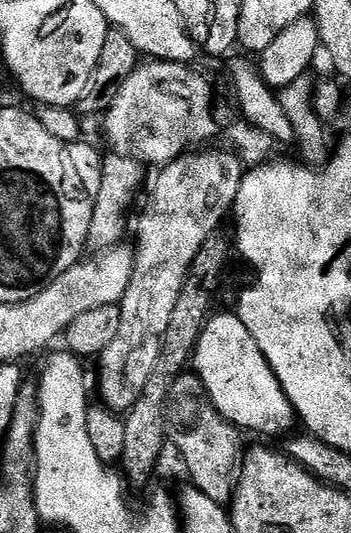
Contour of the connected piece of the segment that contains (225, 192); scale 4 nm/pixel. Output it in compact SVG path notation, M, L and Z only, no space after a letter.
M201 148L198 154L186 152L180 154L174 162L160 167L157 179L153 182L153 191L149 194L149 203L137 222L137 242L133 255L133 271L131 284L127 284L127 292L121 297L121 323L115 340L99 356L101 362L101 398L100 401L109 409L127 412L139 400L143 388L147 388L147 380L155 368L155 360L159 360L159 348L163 348L163 335L171 324L171 312L175 308L179 296L183 292L183 284L187 280L187 272L199 256L199 248L203 248L203 240L207 236L218 233L221 221L232 211L233 202L239 192L239 184L243 177L243 163L236 153L220 154L213 148Z

